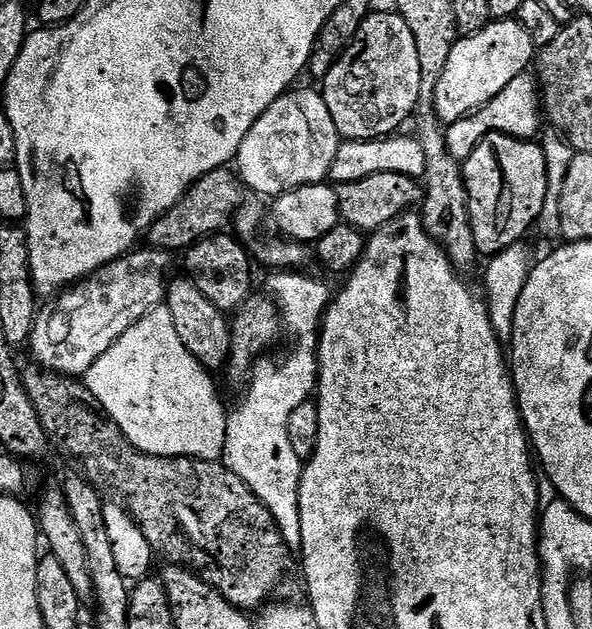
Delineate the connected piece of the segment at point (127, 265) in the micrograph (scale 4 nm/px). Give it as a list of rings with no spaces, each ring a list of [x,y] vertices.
[[[134,249],[93,272],[89,278],[66,287],[38,310],[28,346],[33,347],[32,358],[44,370],[83,377],[135,321],[143,321],[147,313],[164,304],[170,252],[141,250]]]

